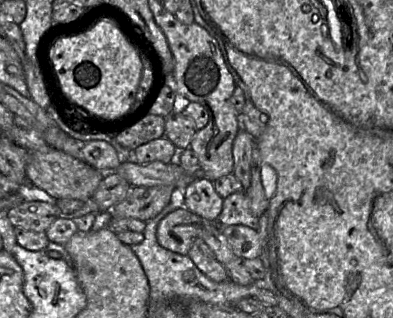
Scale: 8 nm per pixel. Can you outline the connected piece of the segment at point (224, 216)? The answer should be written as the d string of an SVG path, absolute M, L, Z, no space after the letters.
M236 192L223 199L222 211L216 222L219 226L244 225L258 230L259 218L250 210L245 192Z

